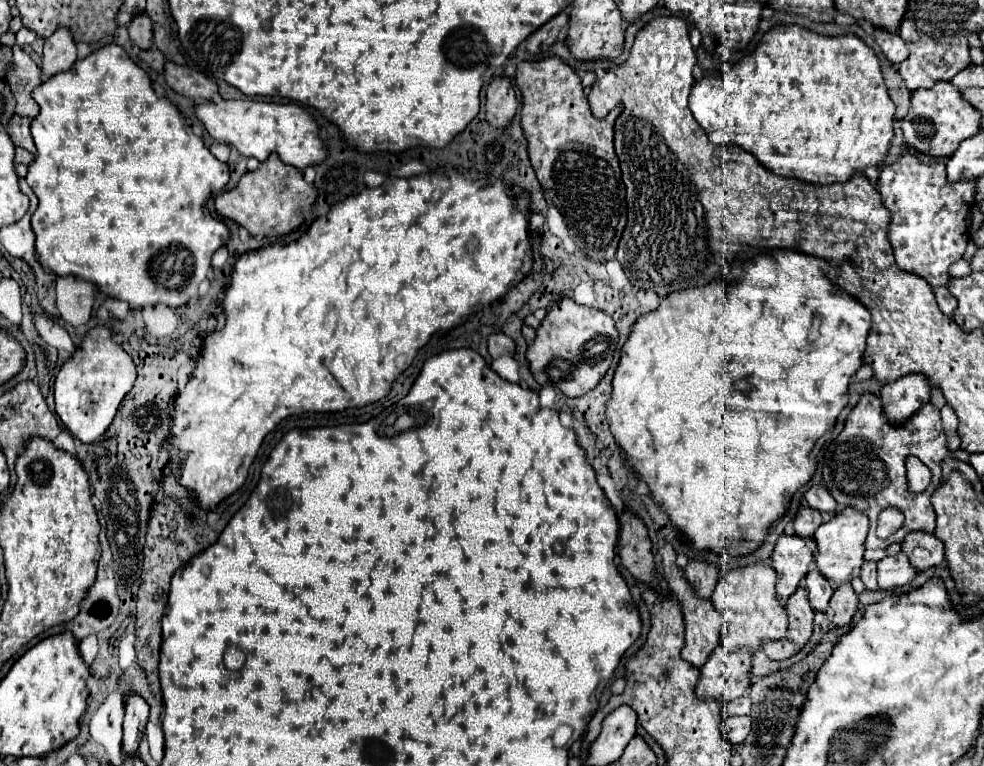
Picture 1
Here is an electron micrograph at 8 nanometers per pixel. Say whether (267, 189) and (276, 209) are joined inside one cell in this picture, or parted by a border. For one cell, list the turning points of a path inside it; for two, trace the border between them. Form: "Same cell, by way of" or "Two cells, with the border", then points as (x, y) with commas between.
Same cell, by way of (270, 199)

